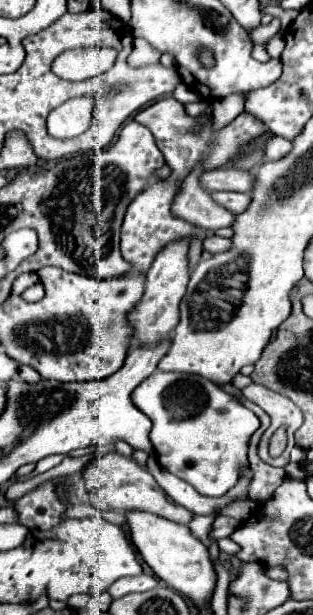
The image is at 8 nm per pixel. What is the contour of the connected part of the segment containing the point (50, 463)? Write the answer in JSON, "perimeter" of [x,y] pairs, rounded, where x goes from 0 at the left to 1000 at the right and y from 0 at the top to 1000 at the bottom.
{"perimeter":[[[176,738],[163,741],[150,741],[137,746],[131,746],[118,754],[105,767],[99,767],[93,772],[70,774],[61,777],[61,782],[83,782],[93,780],[125,771],[134,771],[169,759],[192,754],[201,746],[208,745],[208,740],[198,738]]]}

